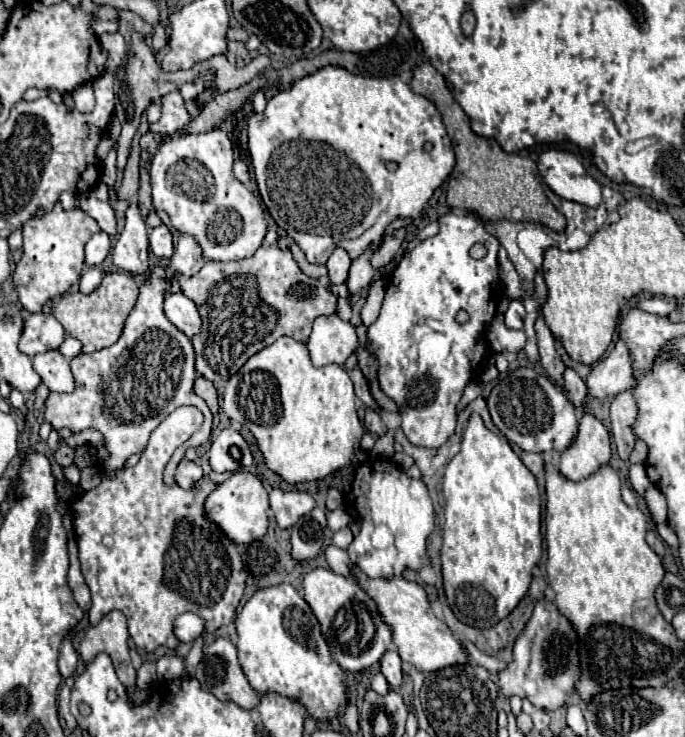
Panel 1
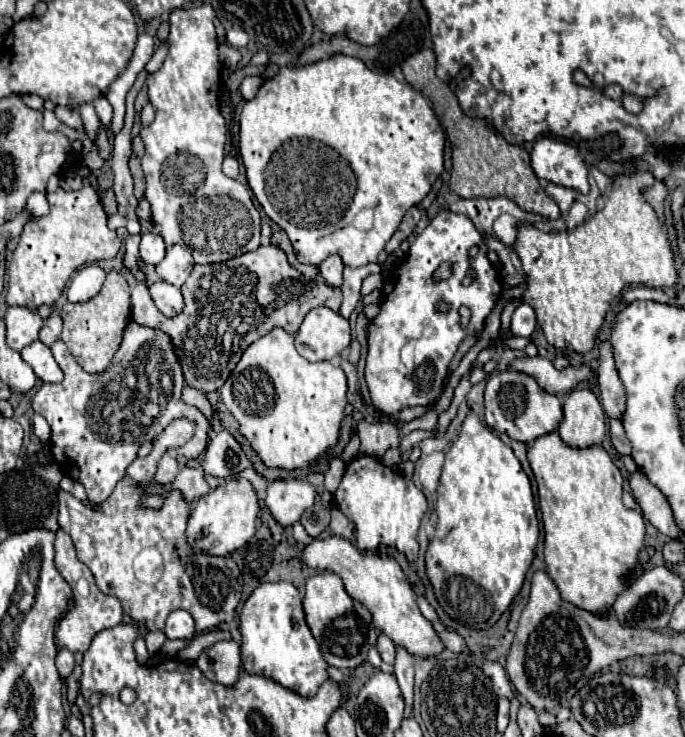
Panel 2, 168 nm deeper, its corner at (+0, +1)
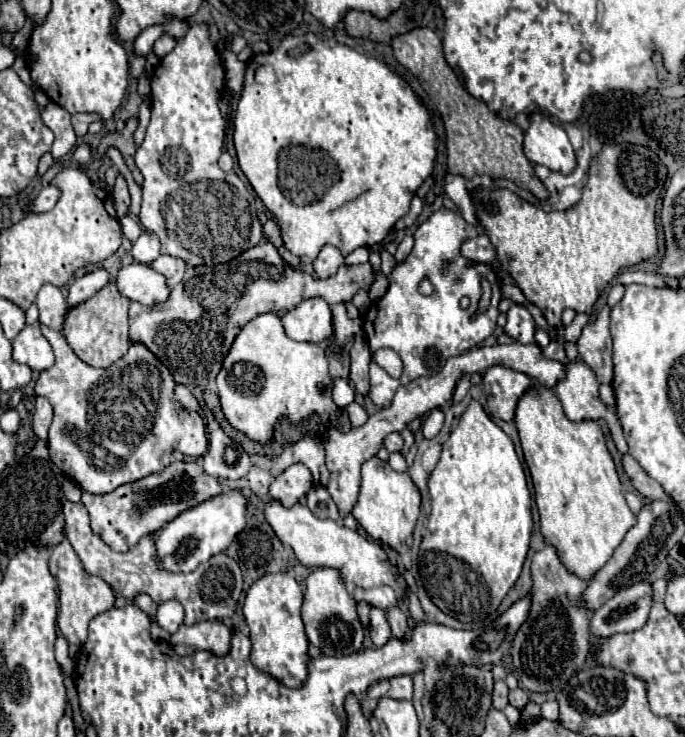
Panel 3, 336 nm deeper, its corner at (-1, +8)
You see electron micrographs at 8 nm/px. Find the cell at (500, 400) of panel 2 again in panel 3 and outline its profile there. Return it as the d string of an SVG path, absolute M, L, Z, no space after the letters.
M492 366L482 376L482 388L492 416L500 416L506 422L514 418L516 402L520 400L520 394L528 390L528 386L532 386L532 380L526 374L506 366Z

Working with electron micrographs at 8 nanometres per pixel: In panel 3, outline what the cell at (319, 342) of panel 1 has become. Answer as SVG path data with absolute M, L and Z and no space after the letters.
M322 298L302 300L282 316L282 326L292 340L322 342L332 338L332 312Z

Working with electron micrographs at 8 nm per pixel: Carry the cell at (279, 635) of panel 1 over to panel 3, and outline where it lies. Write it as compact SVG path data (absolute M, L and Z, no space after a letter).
M286 572L266 574L258 578L250 586L242 606L244 618L250 628L252 664L288 688L302 686L304 678L308 676L310 656L308 656L308 640L304 634L304 624L300 620L300 608L302 608L300 584Z

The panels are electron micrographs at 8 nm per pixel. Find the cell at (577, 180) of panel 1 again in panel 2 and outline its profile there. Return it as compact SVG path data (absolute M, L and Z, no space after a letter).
M549 137L537 139L531 151L531 167L541 179L585 195L589 193L589 169L579 151L569 143Z

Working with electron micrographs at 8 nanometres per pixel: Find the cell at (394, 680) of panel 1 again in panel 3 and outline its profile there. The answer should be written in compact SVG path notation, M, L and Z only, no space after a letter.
M376 606L370 608L368 630L370 630L370 638L376 646L384 646L384 642L388 642L388 638L392 638L392 632L390 632L390 626L386 620L386 612L382 608L376 608Z

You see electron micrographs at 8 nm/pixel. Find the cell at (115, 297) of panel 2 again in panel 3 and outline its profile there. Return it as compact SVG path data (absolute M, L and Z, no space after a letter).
M112 282L90 300L70 308L64 322L64 336L76 356L94 368L108 368L128 352L128 298L116 294Z

